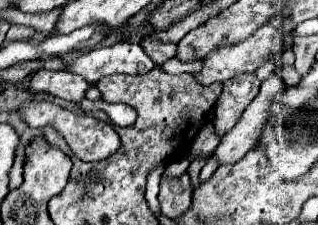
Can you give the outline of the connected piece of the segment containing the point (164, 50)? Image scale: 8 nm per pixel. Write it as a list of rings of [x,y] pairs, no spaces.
[[[146,40],[146,42],[142,44],[142,48],[144,48],[144,52],[146,52],[154,62],[158,62],[158,64],[174,58],[174,54],[176,54],[176,44],[160,44],[160,42],[156,42],[156,40]]]

